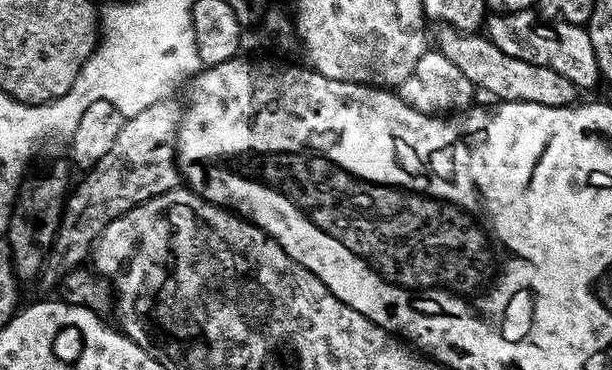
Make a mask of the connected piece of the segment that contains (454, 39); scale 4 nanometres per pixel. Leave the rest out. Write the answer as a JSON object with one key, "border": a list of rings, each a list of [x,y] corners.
{"border":[[[442,27],[438,33],[437,52],[443,53],[479,90],[491,93],[498,101],[527,101],[528,103],[544,103],[548,107],[564,107],[575,104],[579,100],[580,90],[558,71],[540,67],[536,63],[528,63],[524,59],[516,59],[512,55],[504,55],[500,47],[493,45],[489,37],[481,32],[460,33],[456,29]]]}

